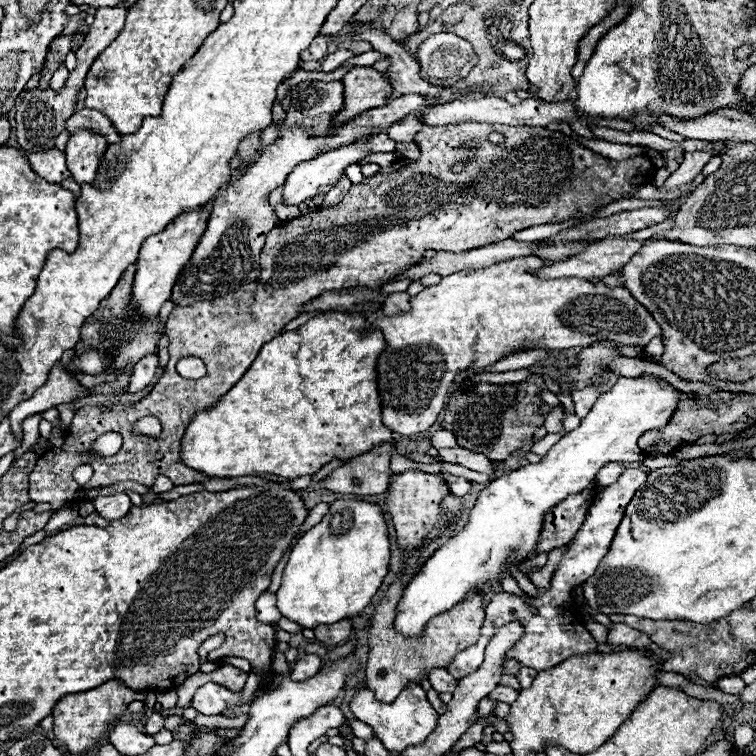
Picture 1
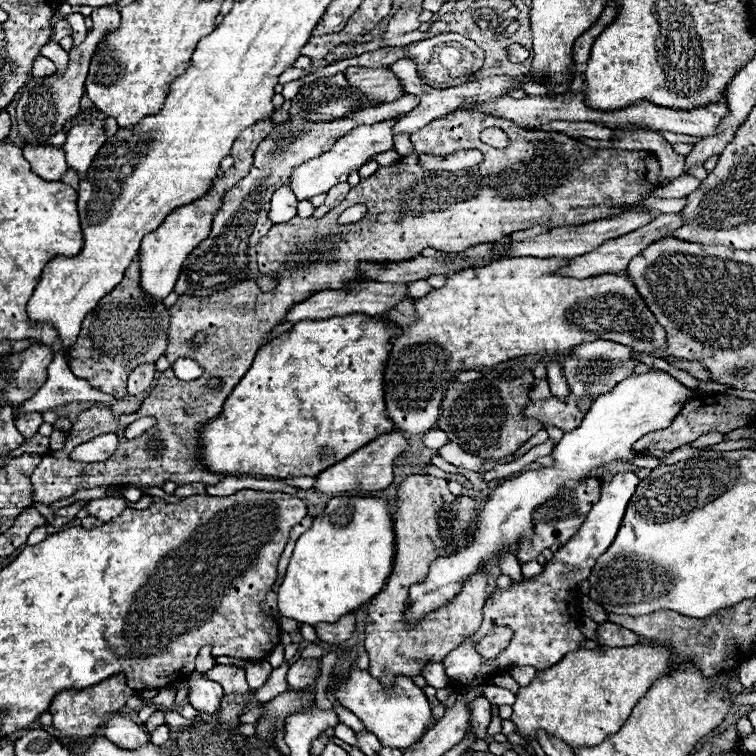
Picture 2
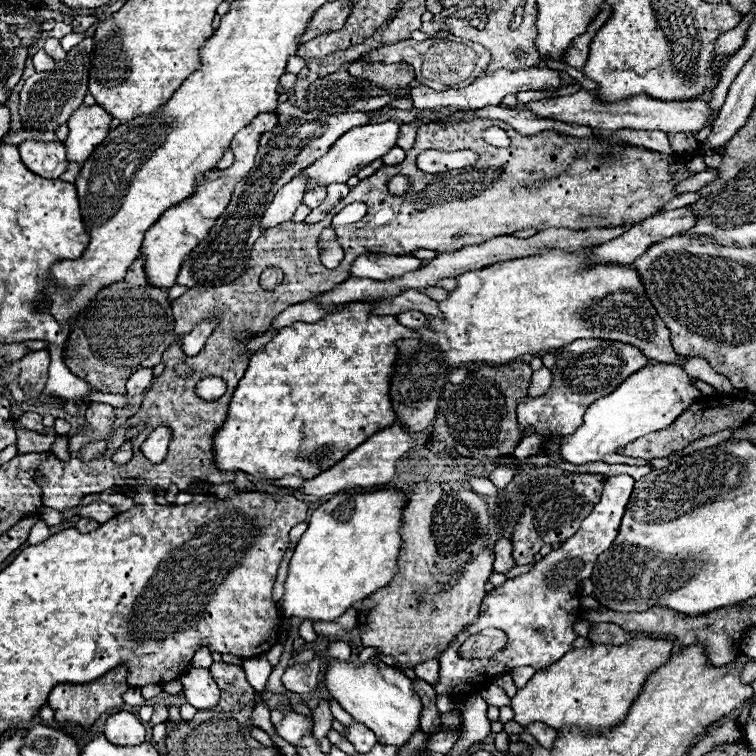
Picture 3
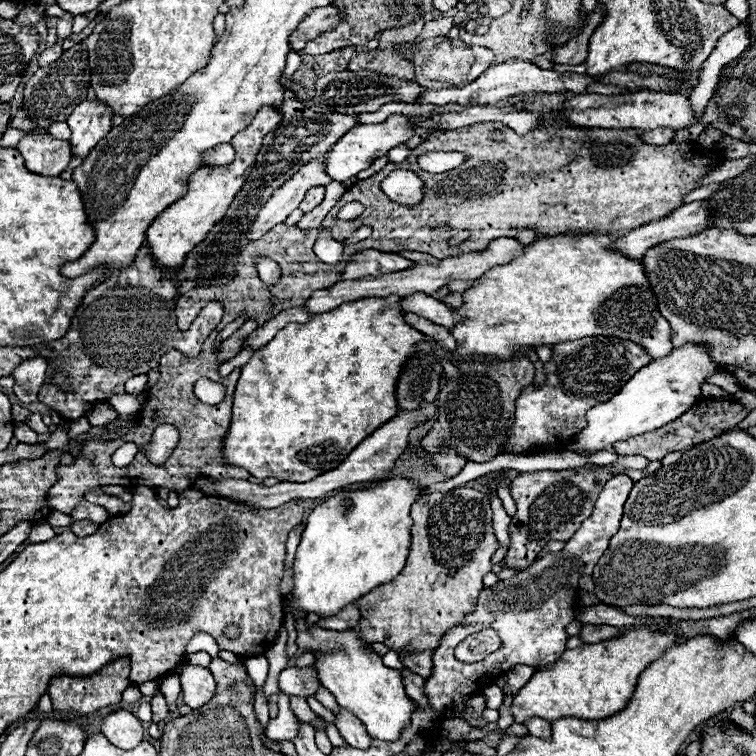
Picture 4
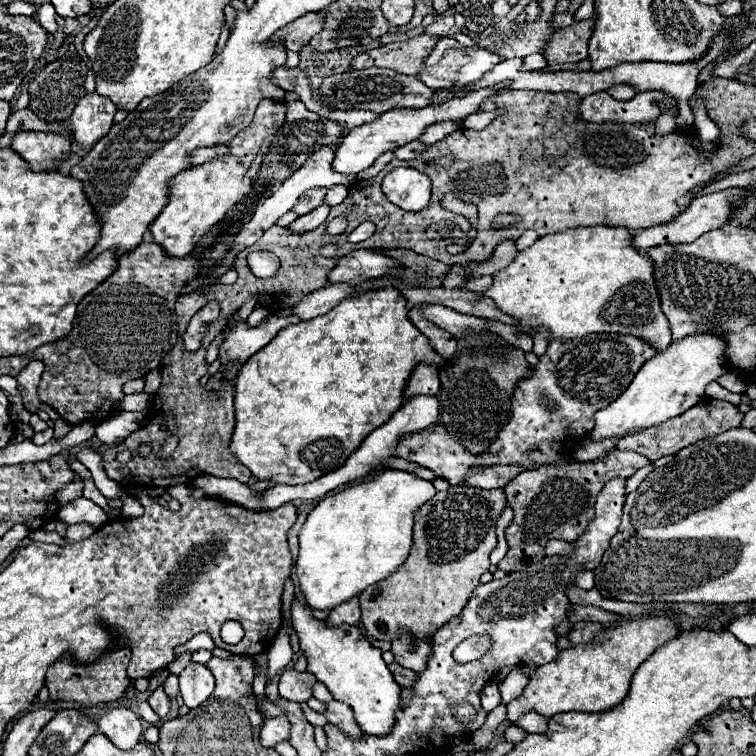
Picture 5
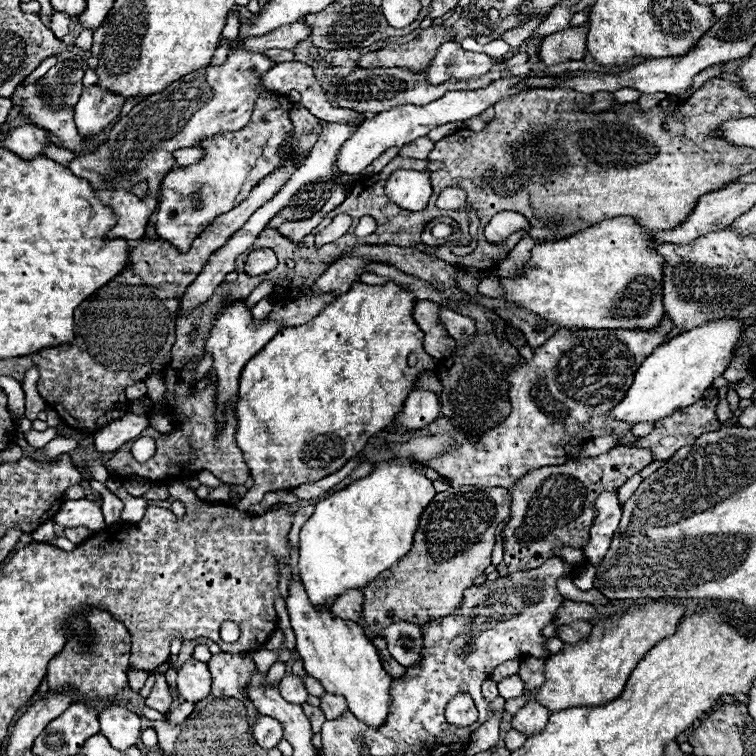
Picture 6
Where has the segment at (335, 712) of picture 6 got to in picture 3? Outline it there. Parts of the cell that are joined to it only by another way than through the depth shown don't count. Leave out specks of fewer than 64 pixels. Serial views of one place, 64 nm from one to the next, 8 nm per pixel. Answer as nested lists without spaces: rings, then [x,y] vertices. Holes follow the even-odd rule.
[[[352,722],[344,728],[346,728],[346,738],[348,738],[348,742],[352,742],[356,752],[368,752],[372,748],[372,744],[376,744],[376,738],[364,724]]]

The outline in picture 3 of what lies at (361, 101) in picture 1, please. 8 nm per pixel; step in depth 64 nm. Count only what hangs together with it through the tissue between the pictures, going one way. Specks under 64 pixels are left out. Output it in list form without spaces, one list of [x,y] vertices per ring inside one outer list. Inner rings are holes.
[[[356,60],[348,66],[348,72],[356,78],[370,80],[372,84],[378,84],[382,88],[388,88],[392,92],[398,92],[400,88],[408,86],[414,80],[414,70],[410,64],[364,64],[362,60]]]

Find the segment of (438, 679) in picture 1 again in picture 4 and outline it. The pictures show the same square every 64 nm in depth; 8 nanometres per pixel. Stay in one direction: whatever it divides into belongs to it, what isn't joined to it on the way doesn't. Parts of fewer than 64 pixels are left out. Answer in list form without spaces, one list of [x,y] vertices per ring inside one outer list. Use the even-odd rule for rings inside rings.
[[[424,650],[424,652],[416,652],[416,654],[408,654],[408,656],[400,656],[400,662],[408,668],[408,670],[412,670],[412,672],[416,672],[416,674],[420,674],[420,676],[430,676],[432,674],[432,652],[430,650]]]

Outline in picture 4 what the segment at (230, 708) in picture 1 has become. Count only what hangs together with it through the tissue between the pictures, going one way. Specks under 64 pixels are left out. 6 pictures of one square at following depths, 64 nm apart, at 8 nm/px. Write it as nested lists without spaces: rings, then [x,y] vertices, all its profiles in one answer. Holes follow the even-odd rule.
[[[250,656],[250,658],[246,658],[246,668],[248,668],[250,678],[254,680],[254,686],[262,688],[266,682],[266,676],[268,676],[266,658],[264,656]],[[188,664],[182,672],[180,672],[180,682],[182,682],[182,696],[184,696],[184,704],[190,708],[200,708],[206,702],[212,700],[214,692],[216,692],[216,684],[214,678],[210,674],[208,668],[204,666],[194,666]]]

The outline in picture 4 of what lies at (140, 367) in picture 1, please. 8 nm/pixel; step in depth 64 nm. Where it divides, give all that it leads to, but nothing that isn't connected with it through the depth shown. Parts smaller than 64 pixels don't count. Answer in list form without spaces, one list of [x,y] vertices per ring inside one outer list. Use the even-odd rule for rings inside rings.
[[[136,376],[136,378],[128,380],[128,382],[126,382],[126,392],[128,392],[128,394],[140,394],[140,392],[144,392],[146,380],[148,380],[148,376]]]

